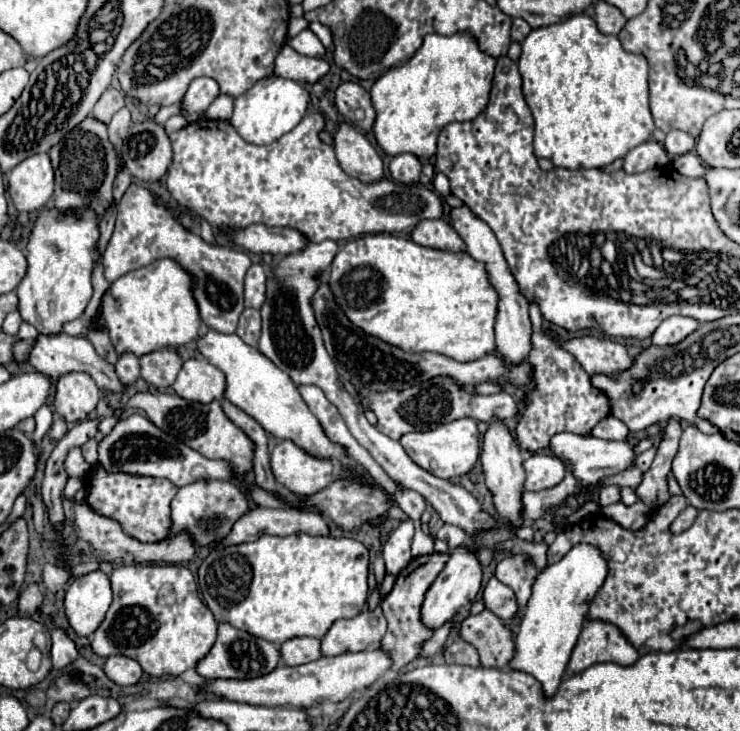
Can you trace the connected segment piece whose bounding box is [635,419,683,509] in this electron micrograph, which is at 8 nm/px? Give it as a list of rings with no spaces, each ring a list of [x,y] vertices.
[[[671,419],[669,425],[665,427],[665,437],[657,449],[653,465],[643,473],[641,483],[635,487],[635,495],[651,509],[665,505],[671,497],[667,491],[667,477],[671,473],[671,463],[677,455],[681,431],[683,429],[681,429],[679,421]]]

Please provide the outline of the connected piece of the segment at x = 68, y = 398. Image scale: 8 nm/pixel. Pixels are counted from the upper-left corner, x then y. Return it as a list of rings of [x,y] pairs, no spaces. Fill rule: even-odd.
[[[69,373],[57,379],[55,387],[55,411],[67,421],[85,421],[91,411],[95,411],[101,399],[99,387],[93,383],[91,375]]]

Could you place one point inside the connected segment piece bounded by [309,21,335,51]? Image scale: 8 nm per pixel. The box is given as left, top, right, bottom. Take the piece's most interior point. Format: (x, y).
(325, 35)

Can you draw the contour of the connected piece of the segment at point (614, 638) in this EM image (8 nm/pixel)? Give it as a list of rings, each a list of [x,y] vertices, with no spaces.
[[[587,621],[579,635],[579,641],[571,653],[567,673],[573,675],[591,667],[593,663],[619,663],[633,665],[637,661],[637,649],[625,639],[619,627],[605,621]]]

